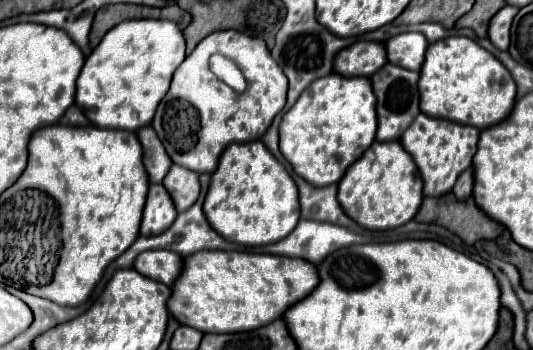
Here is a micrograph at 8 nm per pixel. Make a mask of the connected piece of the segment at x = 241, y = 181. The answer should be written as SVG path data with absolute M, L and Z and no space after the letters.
M262 141L232 143L220 155L218 169L212 173L210 189L204 199L204 215L224 239L258 247L284 239L300 219L298 189L288 171L264 147Z

